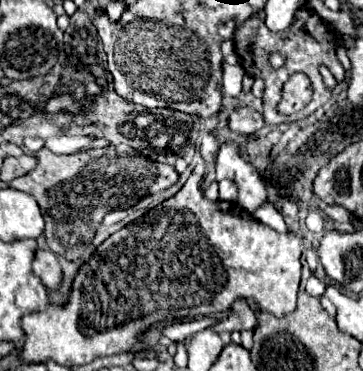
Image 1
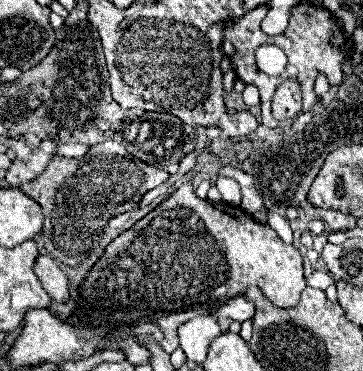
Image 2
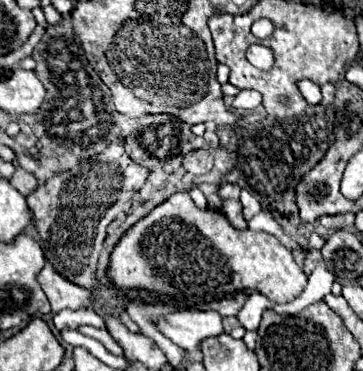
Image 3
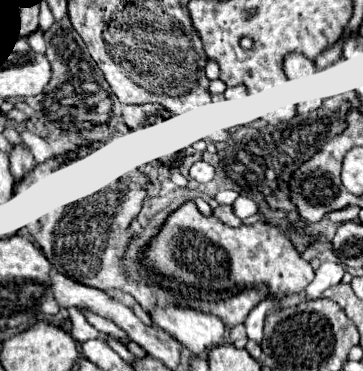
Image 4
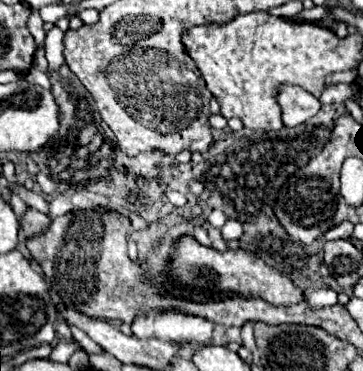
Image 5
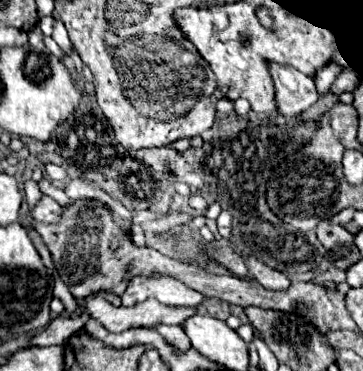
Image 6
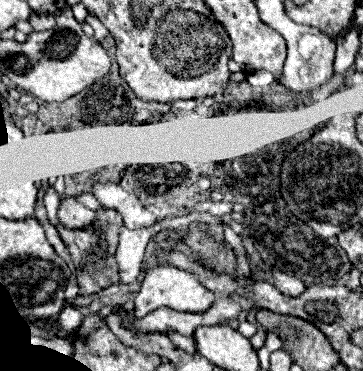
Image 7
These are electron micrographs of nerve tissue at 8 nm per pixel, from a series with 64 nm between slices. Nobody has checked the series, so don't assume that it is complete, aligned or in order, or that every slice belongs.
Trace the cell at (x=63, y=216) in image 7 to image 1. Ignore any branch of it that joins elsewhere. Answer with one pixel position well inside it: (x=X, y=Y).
(x=12, y=170)

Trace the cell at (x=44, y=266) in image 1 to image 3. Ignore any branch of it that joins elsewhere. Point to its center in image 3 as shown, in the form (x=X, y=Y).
(x=61, y=295)

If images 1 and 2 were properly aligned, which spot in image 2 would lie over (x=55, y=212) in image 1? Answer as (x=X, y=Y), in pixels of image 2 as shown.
(x=57, y=215)

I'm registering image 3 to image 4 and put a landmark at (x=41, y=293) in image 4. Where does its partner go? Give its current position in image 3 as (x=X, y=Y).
(x=35, y=294)

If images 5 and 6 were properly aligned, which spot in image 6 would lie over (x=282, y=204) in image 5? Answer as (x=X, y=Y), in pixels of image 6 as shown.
(x=283, y=193)

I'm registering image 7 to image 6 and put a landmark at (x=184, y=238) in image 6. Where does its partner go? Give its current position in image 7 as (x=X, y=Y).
(x=200, y=228)

